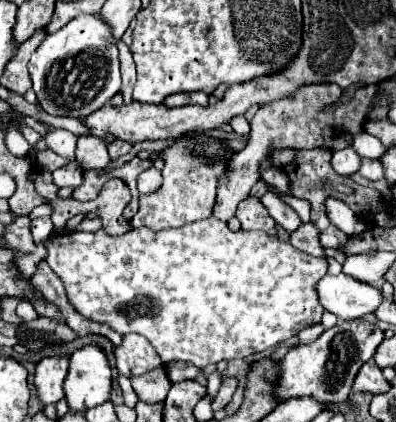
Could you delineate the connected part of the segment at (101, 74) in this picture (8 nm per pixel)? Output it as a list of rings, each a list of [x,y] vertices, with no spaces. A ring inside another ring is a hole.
[[[98,16],[74,18],[56,34],[46,36],[32,54],[28,70],[40,108],[52,116],[86,118],[120,90],[116,42],[110,38],[110,26]]]

